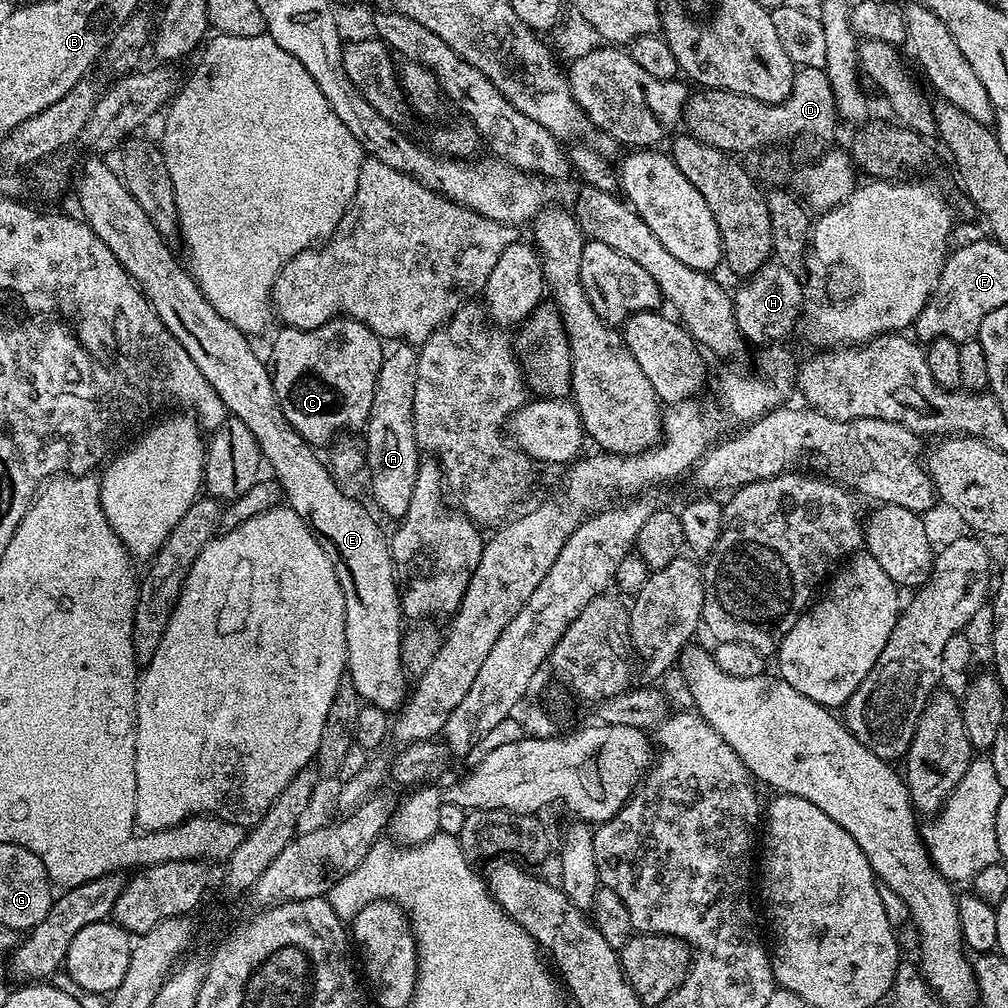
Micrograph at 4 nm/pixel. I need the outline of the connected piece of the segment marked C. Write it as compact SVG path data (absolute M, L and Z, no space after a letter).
M338 316L317 328L284 326L279 330L281 332L272 340L270 375L272 389L284 419L294 426L304 441L313 446L324 444L327 440L335 441L335 436L347 428L363 429L368 423L370 406L374 402L374 386L378 386L378 370L382 370L386 351L381 337L350 316Z

